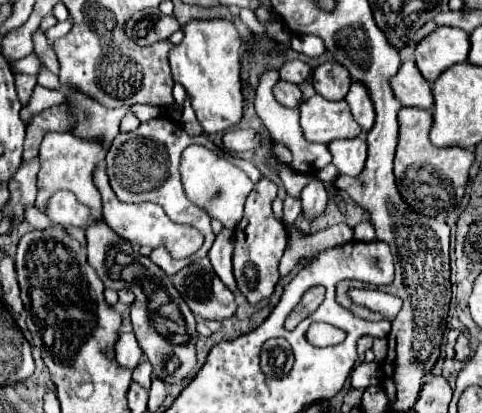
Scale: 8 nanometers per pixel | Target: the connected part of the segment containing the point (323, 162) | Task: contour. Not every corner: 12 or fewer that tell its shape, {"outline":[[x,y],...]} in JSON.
{"outline":[[264,72],[256,112],[270,132],[272,164],[316,174],[332,162],[308,142],[298,110],[276,102],[278,72]]}

